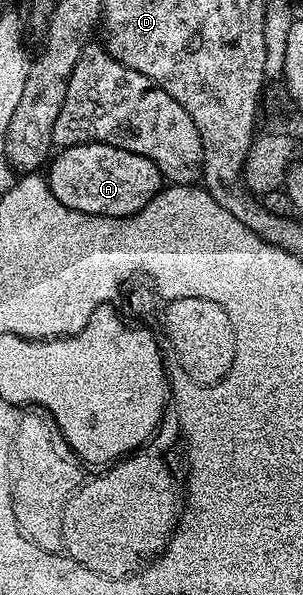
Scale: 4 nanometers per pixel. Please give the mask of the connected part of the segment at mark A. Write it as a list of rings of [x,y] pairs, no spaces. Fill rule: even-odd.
[[[85,142],[79,146],[67,146],[59,154],[62,155],[58,159],[55,157],[48,166],[50,190],[60,204],[85,214],[126,218],[147,209],[164,186],[162,174],[152,160],[119,146]]]

